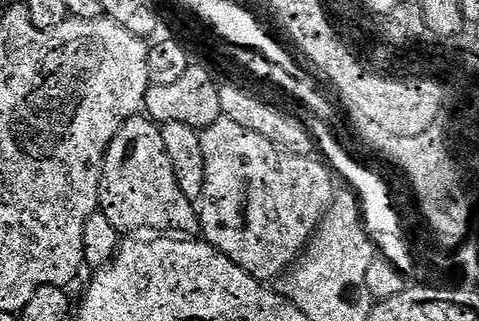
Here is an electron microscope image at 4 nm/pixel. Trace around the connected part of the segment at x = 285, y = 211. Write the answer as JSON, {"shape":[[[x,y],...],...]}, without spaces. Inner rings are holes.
{"shape":[[[216,121],[211,127],[200,130],[200,135],[204,183],[199,198],[199,216],[204,240],[258,281],[265,283],[270,280],[268,277],[280,278],[301,256],[333,201],[333,193],[325,193],[321,186],[322,162],[316,156],[300,157],[283,151],[271,143],[271,139],[263,139],[263,135],[255,135],[234,121]]]}

